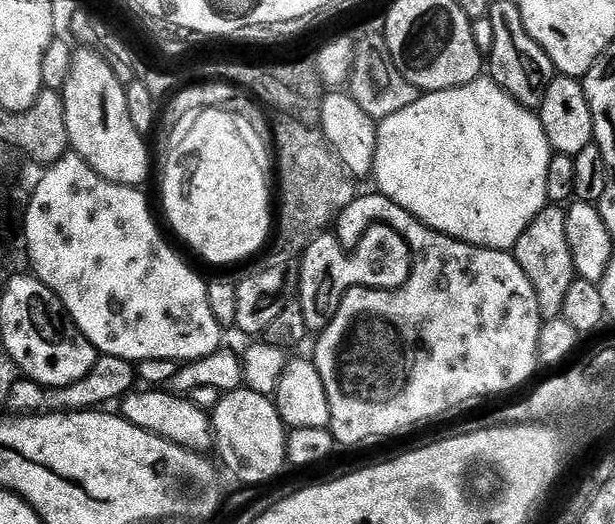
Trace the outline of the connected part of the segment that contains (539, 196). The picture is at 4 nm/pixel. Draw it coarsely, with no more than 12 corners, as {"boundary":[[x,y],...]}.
{"boundary":[[491,79],[377,127],[372,176],[435,231],[509,251],[553,150]]}

